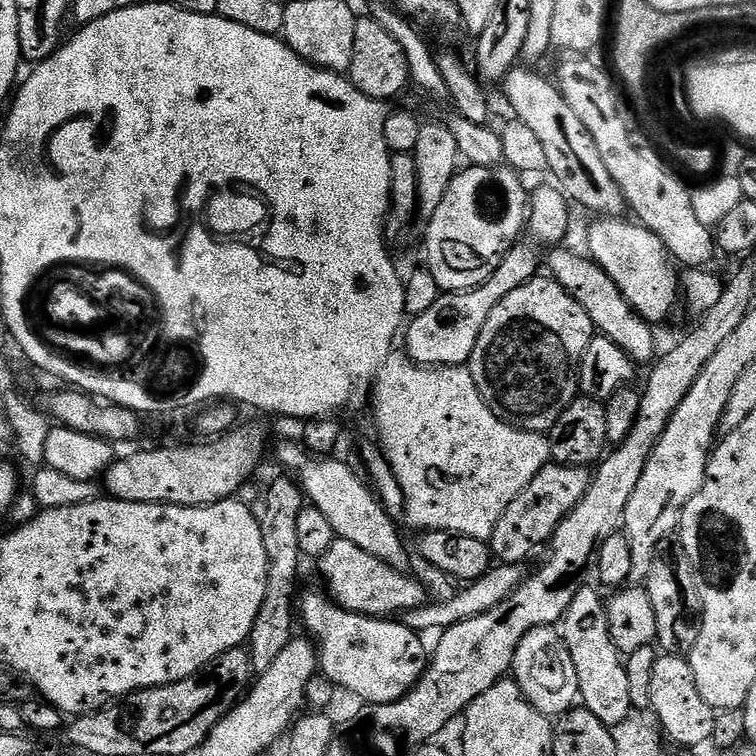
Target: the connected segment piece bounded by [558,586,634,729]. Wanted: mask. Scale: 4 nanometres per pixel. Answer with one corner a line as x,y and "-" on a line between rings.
577,587
574,598
558,625
558,631
570,652
575,673
578,674
579,703
590,710
590,714
594,714
598,722
608,728
616,728
620,722
633,715
634,709
630,702
630,681
626,678
625,657
610,638
605,597
600,597
592,588

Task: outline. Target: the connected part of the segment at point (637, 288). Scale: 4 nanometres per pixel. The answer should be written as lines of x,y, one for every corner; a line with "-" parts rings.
600,218
595,222
597,224
588,232
589,250
587,249
587,251
590,253
591,259
595,260
598,266
602,266
602,270
606,270
606,274
610,274
610,278
614,278
614,282
618,286
618,290
622,290
626,302
630,302
632,309
643,320
653,326
659,325
659,320
666,319
675,310
676,304
678,308
678,301
682,296
682,276
679,271
676,273
677,265
669,256
666,246
662,246
658,237
640,222
633,222
628,218

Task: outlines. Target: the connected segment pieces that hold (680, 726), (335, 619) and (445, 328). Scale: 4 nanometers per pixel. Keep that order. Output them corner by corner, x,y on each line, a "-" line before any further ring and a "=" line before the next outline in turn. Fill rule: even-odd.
657,655
654,678
650,678
650,698
651,711
656,712
660,719
659,727
667,739
669,736
674,743
684,748
696,748
699,744
707,745
711,741
716,712
702,698
702,694
698,694
698,686
694,686
694,674
684,656
=
323,591
308,592
298,604
298,620
304,623
307,635
320,636
318,643
318,668
337,689
345,688
353,692
364,704
389,704
400,700
415,688
426,667
426,652
421,633
410,630
399,619
360,616
357,612
347,612
339,608
=
517,242
505,254
498,266
498,270
494,270
494,274
490,274
490,278
486,278
486,282
482,282
468,292
445,292
434,302
434,306
430,307
430,310
411,317
410,323
406,328
406,336
408,332
406,355
417,366
426,368
459,368
467,365
469,358
474,354
474,346
478,342
478,334
482,334
482,326
486,326
486,318
490,318
490,310
494,310
494,306
498,306
498,302
502,302
502,298
506,298
506,294
511,294
513,290
518,290
518,286
536,279
541,271
542,256
536,253
534,245
524,243

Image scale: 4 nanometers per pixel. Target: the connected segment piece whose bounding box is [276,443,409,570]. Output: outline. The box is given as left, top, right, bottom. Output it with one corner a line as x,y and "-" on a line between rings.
296,444
282,445
276,456
304,489
307,503
322,510
322,515
330,521
330,526
334,526
337,537
346,542
354,542
354,546
366,550
366,554
374,554
374,558
390,566
407,569
408,552
396,529
397,521
380,505
380,499
371,487
362,478
360,481
359,476
337,458
310,454
307,448

